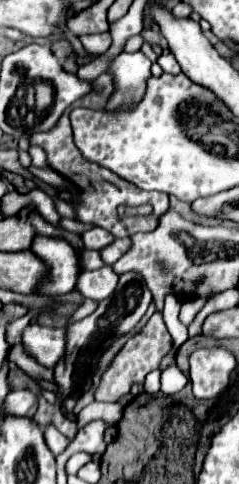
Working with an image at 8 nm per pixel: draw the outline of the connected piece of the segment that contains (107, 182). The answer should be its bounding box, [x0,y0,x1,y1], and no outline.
[39,108,169,236]

